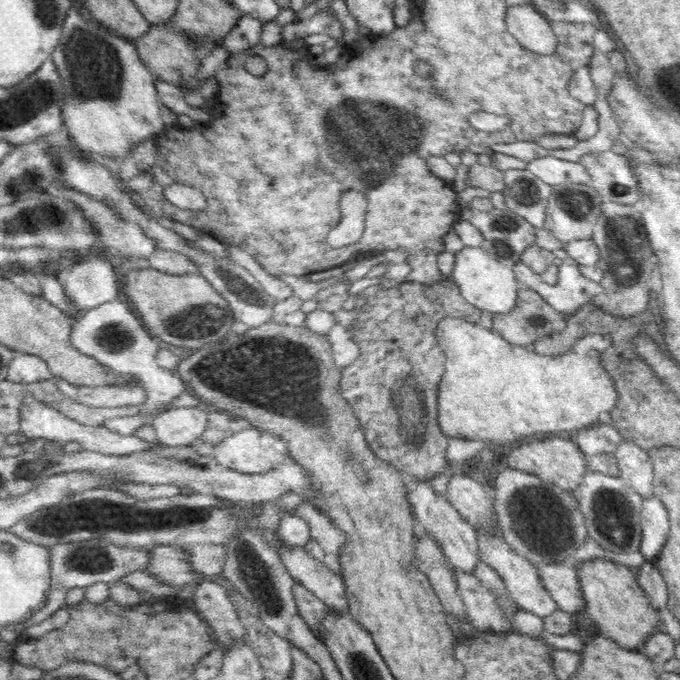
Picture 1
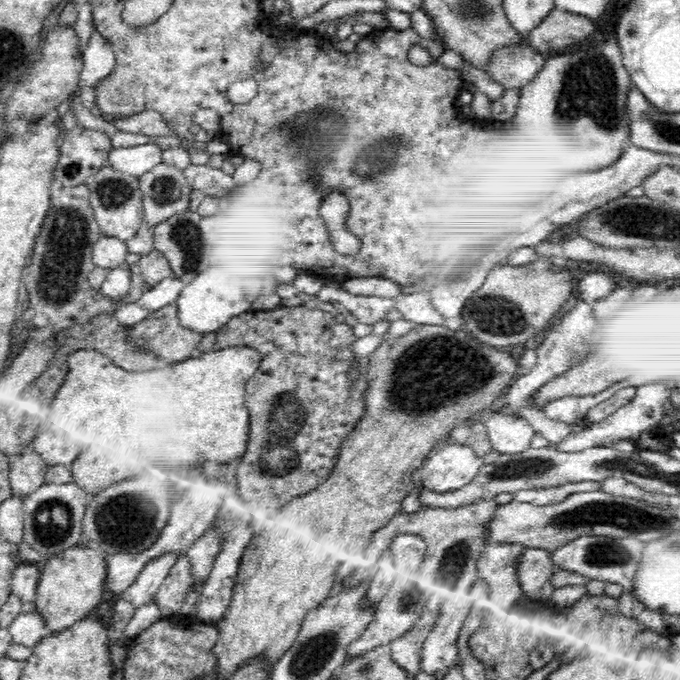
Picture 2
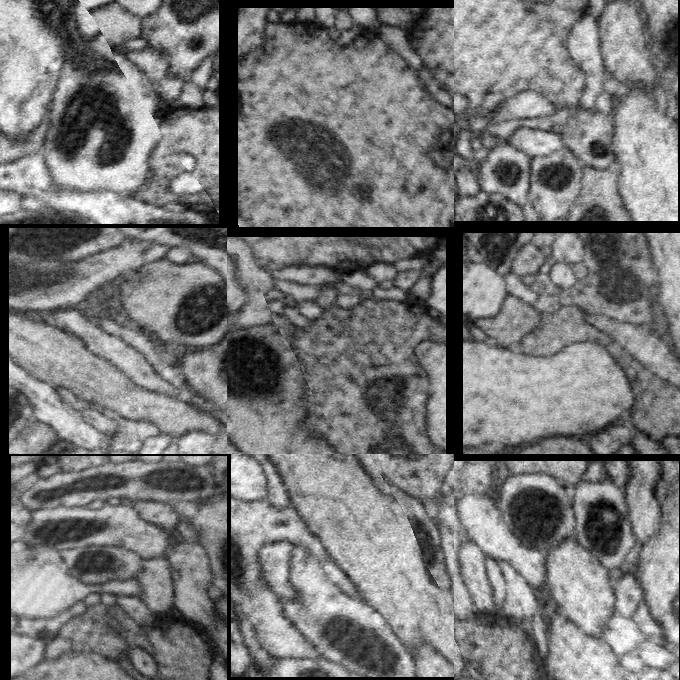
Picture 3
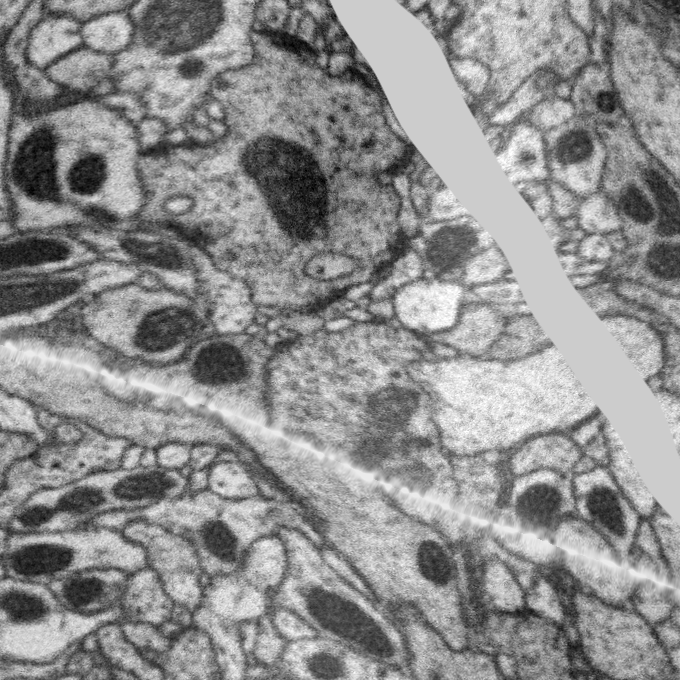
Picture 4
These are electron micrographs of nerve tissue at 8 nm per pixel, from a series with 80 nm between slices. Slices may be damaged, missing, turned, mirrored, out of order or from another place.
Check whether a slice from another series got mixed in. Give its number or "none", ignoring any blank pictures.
none

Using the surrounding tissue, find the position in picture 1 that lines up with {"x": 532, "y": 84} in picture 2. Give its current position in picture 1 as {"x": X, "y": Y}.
{"x": 146, "y": 79}

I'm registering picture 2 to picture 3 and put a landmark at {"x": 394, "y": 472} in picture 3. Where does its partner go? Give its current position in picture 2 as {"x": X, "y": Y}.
{"x": 290, "y": 495}

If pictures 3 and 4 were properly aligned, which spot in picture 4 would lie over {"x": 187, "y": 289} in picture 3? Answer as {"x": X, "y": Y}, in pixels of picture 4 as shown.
{"x": 152, "y": 314}

